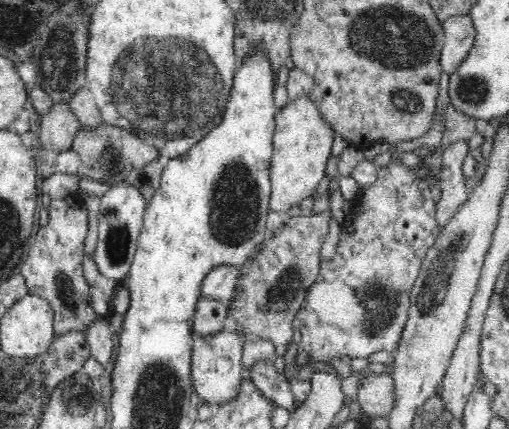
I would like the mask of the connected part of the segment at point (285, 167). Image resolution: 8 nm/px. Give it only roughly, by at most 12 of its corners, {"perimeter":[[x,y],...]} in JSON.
{"perimeter":[[310,96],[276,112],[270,210],[315,194],[336,132]]}

